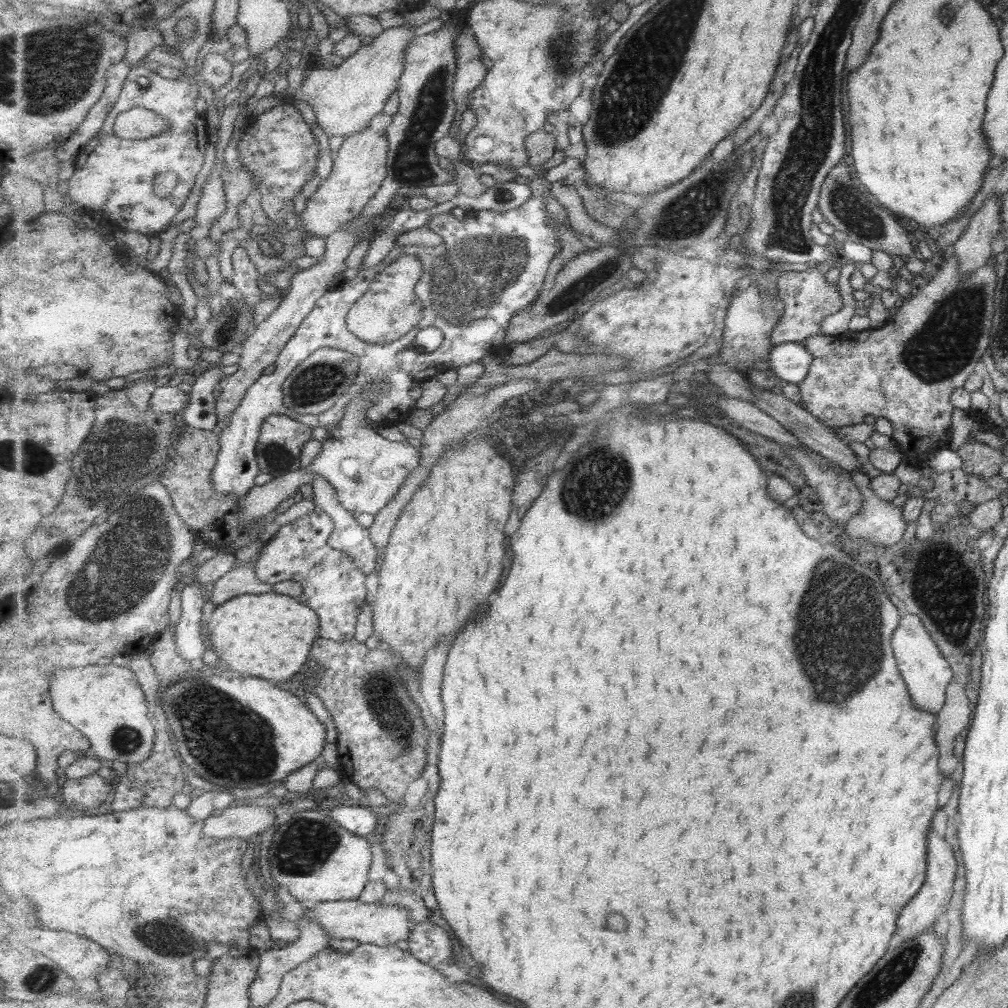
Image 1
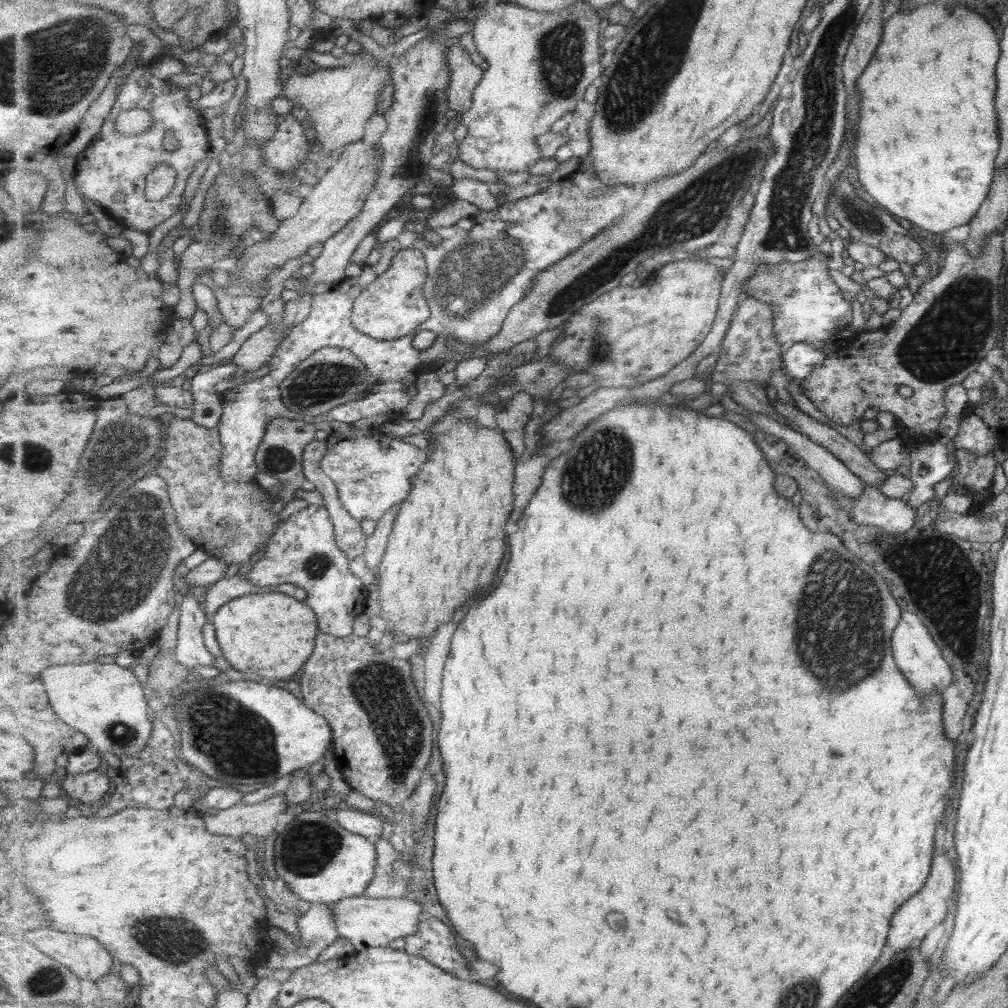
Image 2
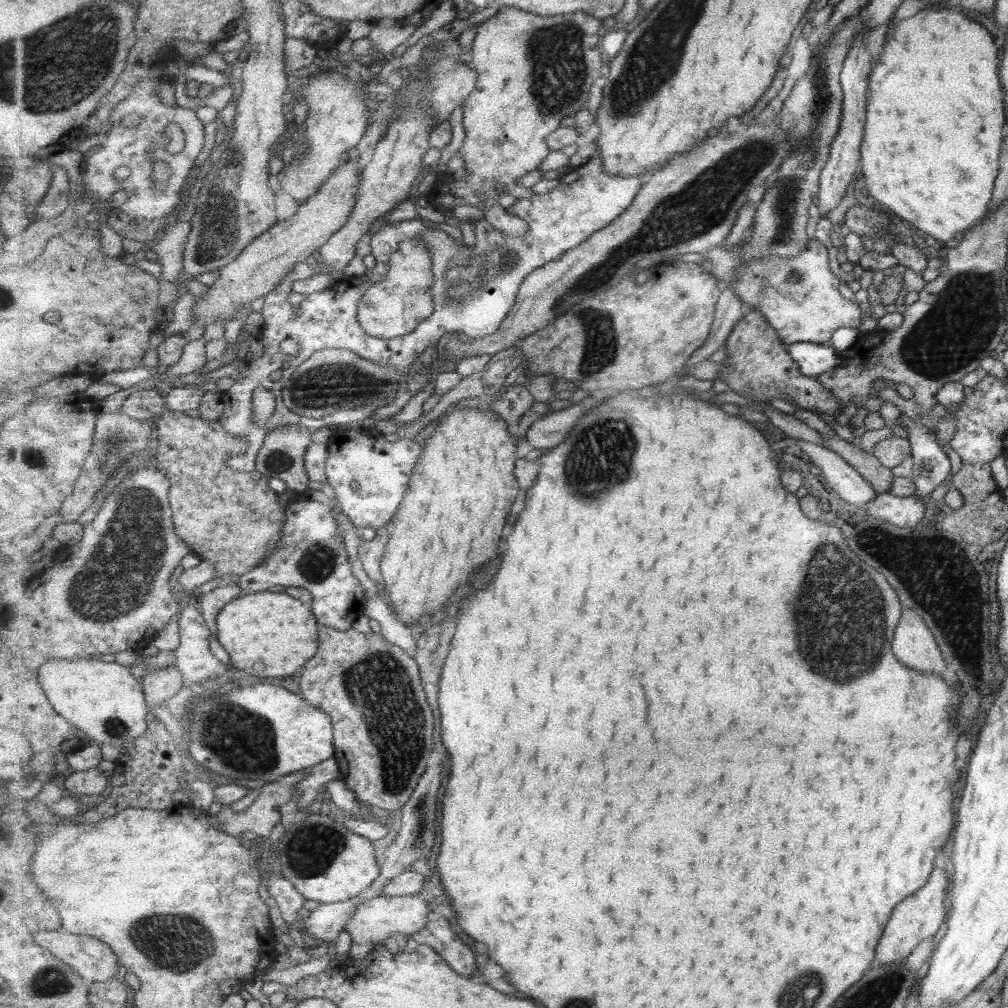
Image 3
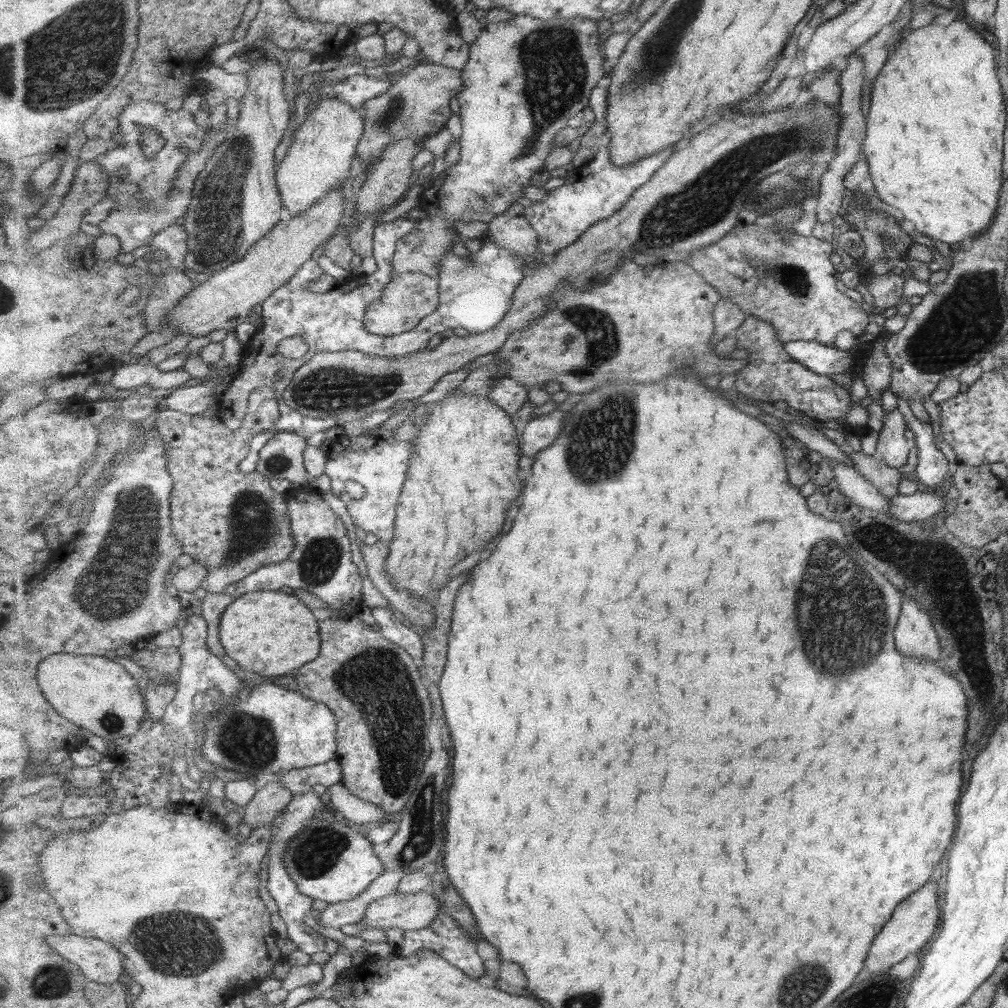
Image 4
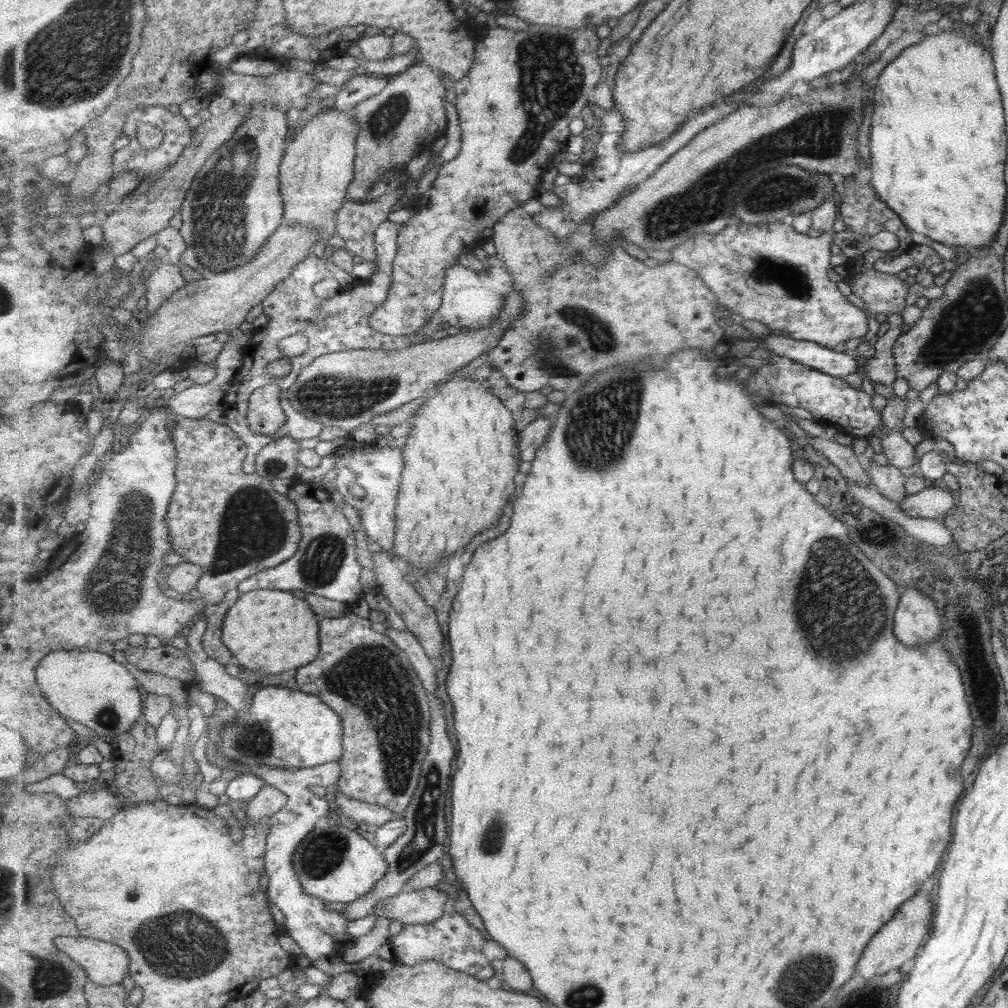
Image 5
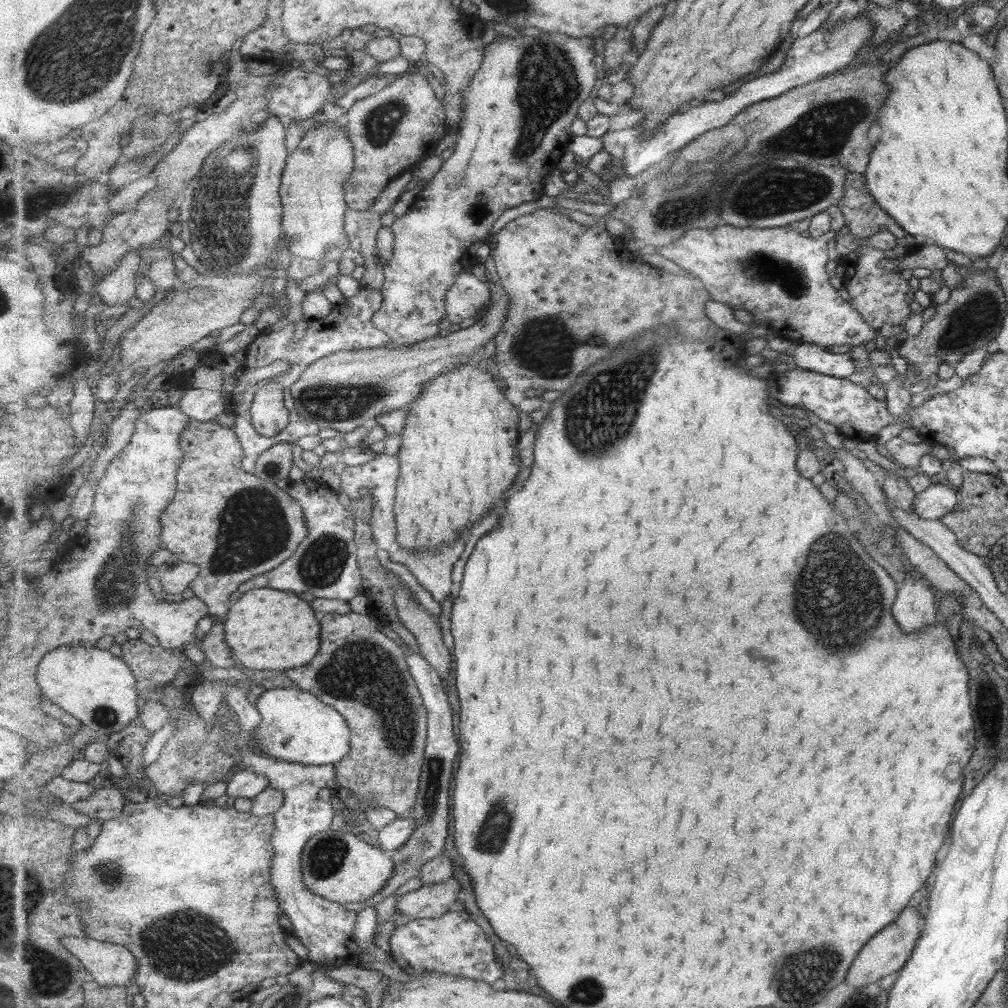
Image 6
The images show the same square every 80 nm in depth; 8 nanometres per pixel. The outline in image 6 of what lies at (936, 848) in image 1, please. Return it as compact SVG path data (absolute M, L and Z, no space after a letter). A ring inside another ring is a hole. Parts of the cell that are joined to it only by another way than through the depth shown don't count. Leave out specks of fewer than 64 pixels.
M914 903L905 905L894 922L881 928L881 932L875 934L869 940L869 944L865 944L865 948L861 948L861 956L857 956L857 964L853 964L853 968L849 968L849 980L845 980L849 986L859 990L870 982L887 976L887 974L898 972L905 964L920 935L921 918L915 910L915 905Z

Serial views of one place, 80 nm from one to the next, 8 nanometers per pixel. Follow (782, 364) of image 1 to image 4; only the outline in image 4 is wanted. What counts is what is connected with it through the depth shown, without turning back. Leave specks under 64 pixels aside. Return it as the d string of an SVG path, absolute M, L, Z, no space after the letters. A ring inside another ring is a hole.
M797 340L784 343L784 349L793 360L817 375L843 374L857 364L849 351L840 351L835 346L814 341Z

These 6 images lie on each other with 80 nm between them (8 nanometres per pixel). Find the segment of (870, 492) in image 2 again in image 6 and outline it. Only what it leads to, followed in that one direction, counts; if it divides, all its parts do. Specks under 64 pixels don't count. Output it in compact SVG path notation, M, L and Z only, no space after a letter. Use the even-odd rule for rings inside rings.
M934 483L916 493L912 512L922 519L938 519L951 512L957 504L955 490L944 484Z

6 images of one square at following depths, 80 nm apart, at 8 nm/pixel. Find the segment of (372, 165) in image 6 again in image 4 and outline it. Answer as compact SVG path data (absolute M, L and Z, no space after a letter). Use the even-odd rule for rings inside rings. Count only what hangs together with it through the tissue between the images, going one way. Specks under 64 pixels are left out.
M427 62L424 65L413 64L403 73L395 85L391 85L385 94L368 100L361 108L364 118L364 135L356 150L360 159L367 158L364 175L368 175L369 165L380 159L380 154L396 140L405 137L426 140L445 127L451 118L451 98L464 90L463 73L456 68Z

